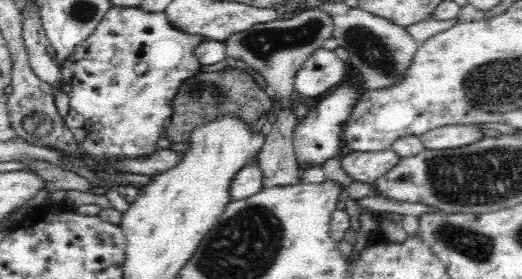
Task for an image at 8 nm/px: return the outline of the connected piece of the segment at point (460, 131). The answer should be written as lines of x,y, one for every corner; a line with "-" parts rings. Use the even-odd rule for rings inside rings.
458,125
440,127
420,136
422,144
428,150
455,149
475,143
483,137
476,125

